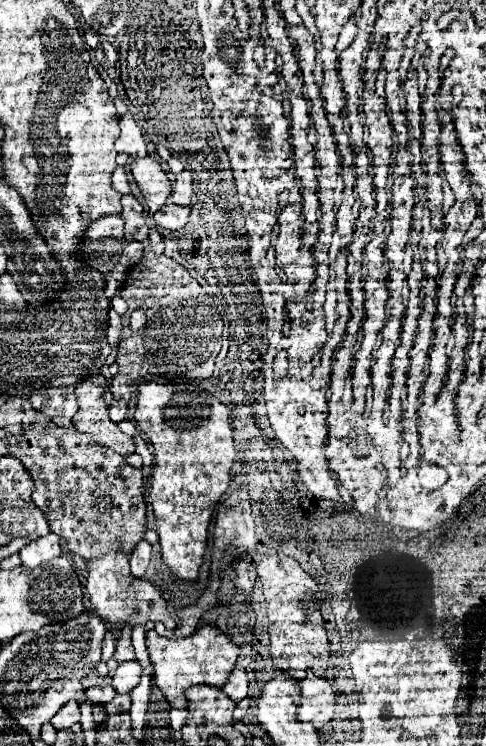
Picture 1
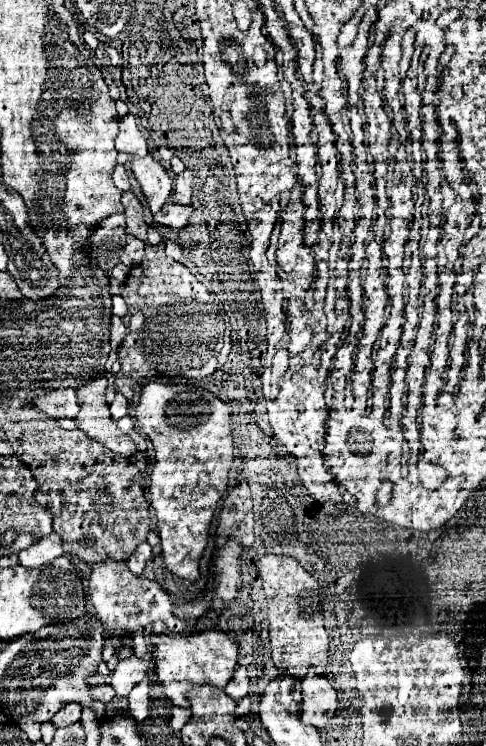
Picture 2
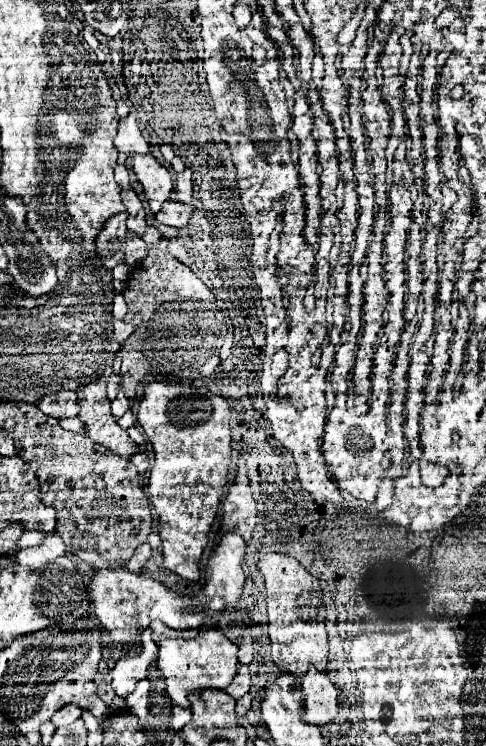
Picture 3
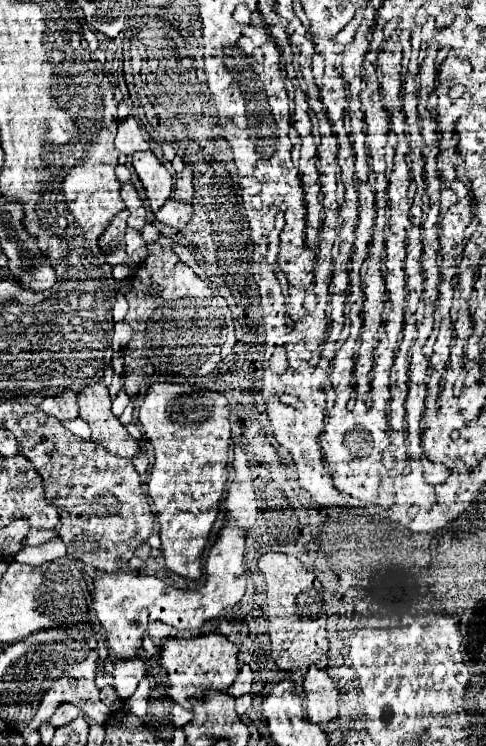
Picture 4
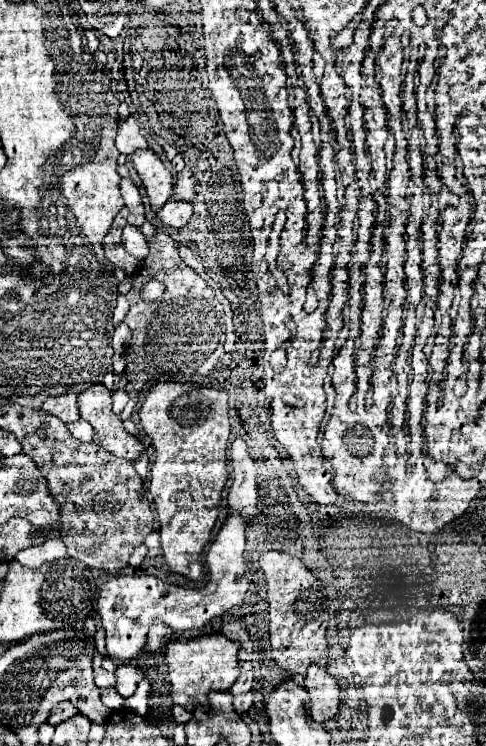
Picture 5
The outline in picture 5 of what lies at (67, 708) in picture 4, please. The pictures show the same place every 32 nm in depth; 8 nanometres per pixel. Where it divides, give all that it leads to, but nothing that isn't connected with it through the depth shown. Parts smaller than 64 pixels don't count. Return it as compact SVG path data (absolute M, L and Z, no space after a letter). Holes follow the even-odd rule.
M58 704L58 706L50 712L50 716L48 716L48 724L56 726L56 724L60 724L62 720L66 720L66 718L70 718L70 716L74 716L74 714L78 714L78 710L76 710L72 704Z

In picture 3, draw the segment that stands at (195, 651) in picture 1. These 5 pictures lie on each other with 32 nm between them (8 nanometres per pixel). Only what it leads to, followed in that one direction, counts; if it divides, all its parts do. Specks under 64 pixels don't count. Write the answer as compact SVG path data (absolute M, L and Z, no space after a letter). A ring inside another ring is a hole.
M208 630L198 634L196 638L156 638L158 644L158 668L166 678L166 692L170 700L182 708L190 708L190 696L202 688L218 688L224 690L238 672L238 646L232 644L220 630Z

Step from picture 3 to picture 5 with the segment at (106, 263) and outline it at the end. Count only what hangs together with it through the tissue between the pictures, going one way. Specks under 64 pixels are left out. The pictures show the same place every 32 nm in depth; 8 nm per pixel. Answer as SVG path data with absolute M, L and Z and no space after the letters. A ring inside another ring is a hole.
M124 206L122 210L120 210L120 214L114 218L114 224L112 224L112 228L110 228L110 232L106 234L106 238L104 238L104 250L106 250L106 256L108 256L108 260L114 264L114 266L122 266L122 268L128 268L126 272L132 276L134 272L136 272L136 268L138 268L138 260L134 260L134 266L132 264L128 264L128 262L132 262L132 256L130 254L126 254L126 250L124 250L124 246L122 246L122 240L120 240L120 234L122 234L122 228L126 226L126 218L128 218L128 208Z

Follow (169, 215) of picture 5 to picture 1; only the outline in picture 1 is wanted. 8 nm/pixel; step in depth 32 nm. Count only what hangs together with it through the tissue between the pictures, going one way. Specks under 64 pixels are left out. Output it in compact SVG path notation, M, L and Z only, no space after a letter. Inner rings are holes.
M166 204L162 206L156 214L154 214L154 222L160 228L168 228L168 230L180 230L186 226L190 216L190 208L188 206L178 206L178 204Z

